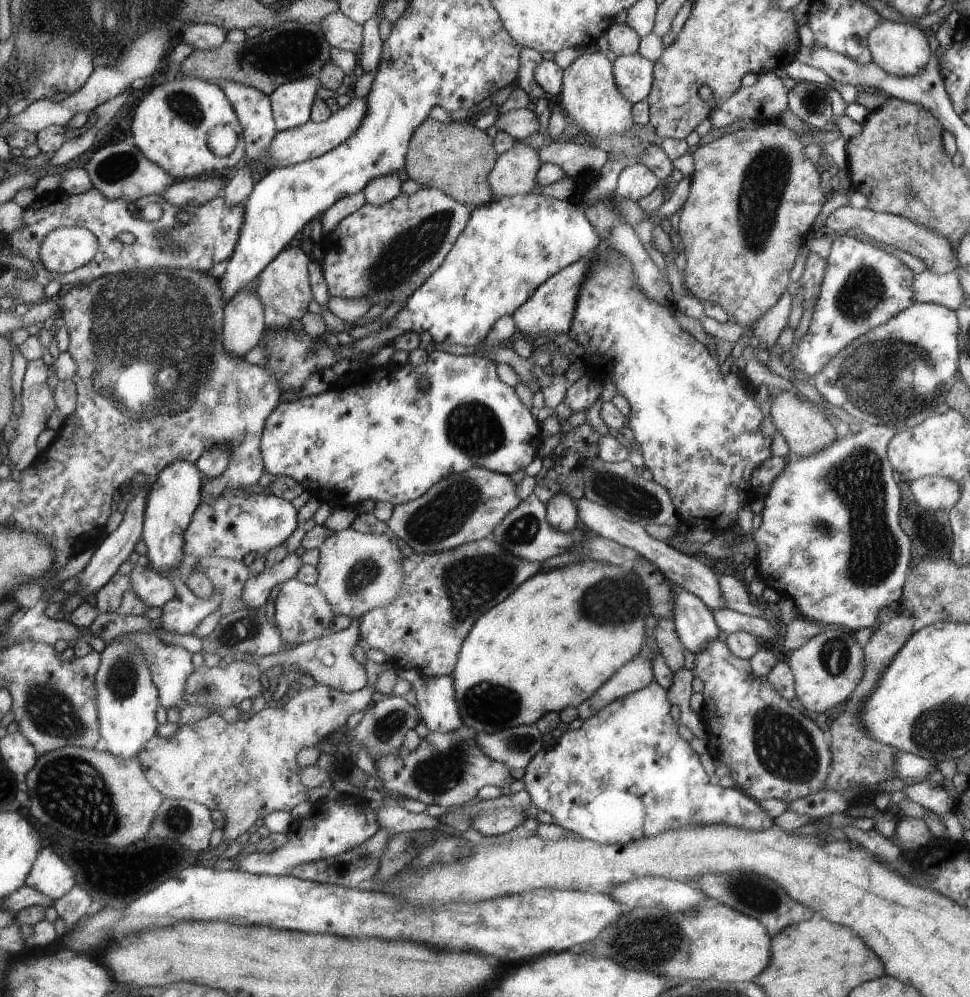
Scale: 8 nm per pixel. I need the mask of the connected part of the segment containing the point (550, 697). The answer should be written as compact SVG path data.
M595 559L578 560L564 564L561 568L545 569L516 586L511 594L503 601L492 606L475 622L471 632L464 638L460 646L456 666L450 674L454 688L455 700L463 724L474 728L475 732L487 734L497 732L517 725L530 725L539 720L547 712L559 713L565 707L576 707L589 698L620 666L631 660L639 648L643 646L643 618L641 614L650 614L648 591L641 579L628 565L612 565Z

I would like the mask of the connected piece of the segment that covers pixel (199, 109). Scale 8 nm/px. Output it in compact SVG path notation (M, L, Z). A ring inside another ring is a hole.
M181 76L173 78L167 84L157 86L149 96L139 100L132 125L130 141L137 145L150 161L162 166L175 179L190 179L193 177L205 177L206 175L221 174L225 168L233 168L243 156L244 136L241 136L241 125L236 117L235 108L228 101L223 88L214 82ZM228 124L236 132L237 142L233 152L227 156L215 156L208 147L207 139L209 131L215 125Z

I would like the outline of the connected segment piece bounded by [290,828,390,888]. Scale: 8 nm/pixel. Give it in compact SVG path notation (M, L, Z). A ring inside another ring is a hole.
M380 828L374 835L371 835L366 841L354 846L351 850L330 856L329 858L317 859L308 863L300 864L298 867L290 870L290 875L298 879L341 885L342 887L357 887L362 883L369 881L373 873L377 870L380 856L384 851L385 843L390 836Z

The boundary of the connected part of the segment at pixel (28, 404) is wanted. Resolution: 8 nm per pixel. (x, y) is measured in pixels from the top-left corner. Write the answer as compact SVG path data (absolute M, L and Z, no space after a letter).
M42 359L27 362L21 397L22 410L13 422L16 428L16 436L9 447L4 450L11 460L10 468L15 468L21 472L35 463L40 456L41 451L37 448L37 438L39 438L39 434L47 428L49 416L53 413L57 413L56 408L58 404L56 401L56 391L51 390L47 378L49 378L49 366L47 366Z

